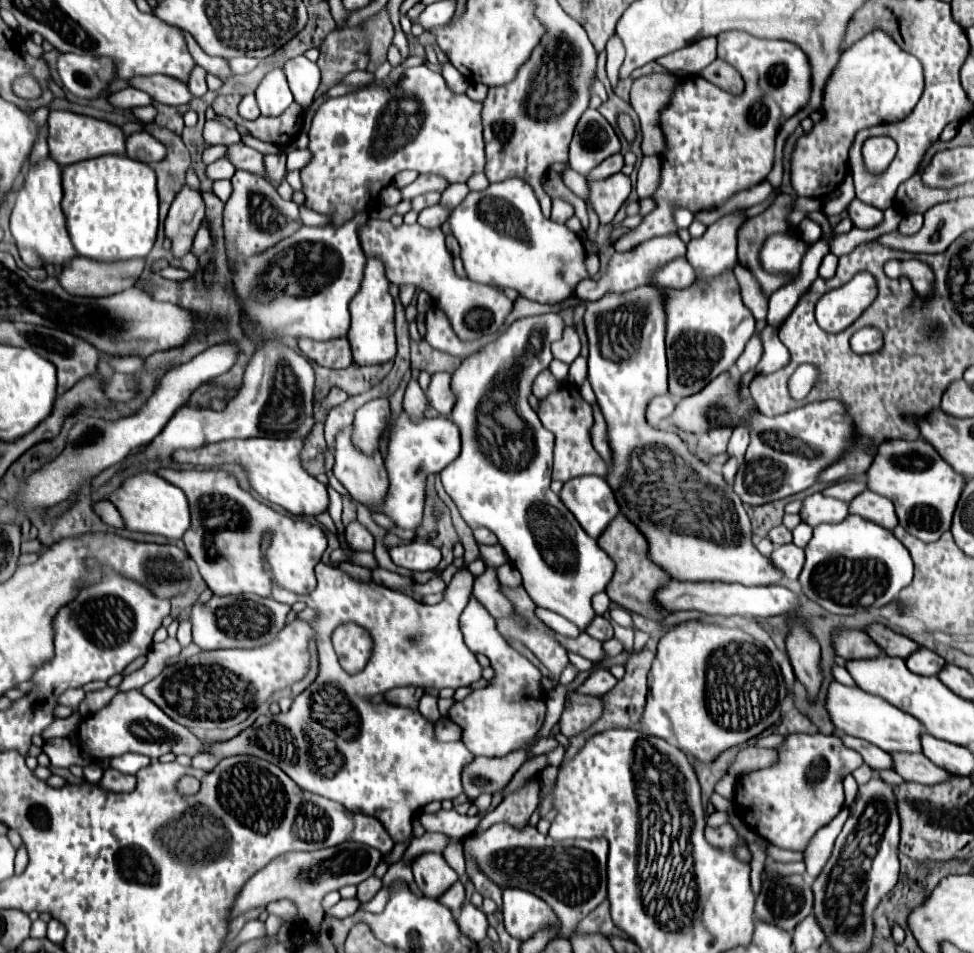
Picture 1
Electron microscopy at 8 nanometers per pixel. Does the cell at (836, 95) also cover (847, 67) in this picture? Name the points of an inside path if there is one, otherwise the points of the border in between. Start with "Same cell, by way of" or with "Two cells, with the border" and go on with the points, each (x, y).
Same cell, by way of (843, 81)

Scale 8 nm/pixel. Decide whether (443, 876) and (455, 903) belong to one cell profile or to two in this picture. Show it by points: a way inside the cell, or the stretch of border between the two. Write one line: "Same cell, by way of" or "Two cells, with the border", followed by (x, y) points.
Two cells, with the border (438, 900), (442, 895), (444, 895), (444, 893), (449, 892), (450, 887), (452, 887), (452, 885), (455, 885), (459, 880)

